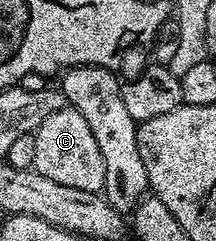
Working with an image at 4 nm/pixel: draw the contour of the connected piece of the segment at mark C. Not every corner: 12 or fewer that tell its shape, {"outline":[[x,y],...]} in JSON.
{"outline":[[67,105],[38,125],[32,167],[88,187],[102,152]]}

